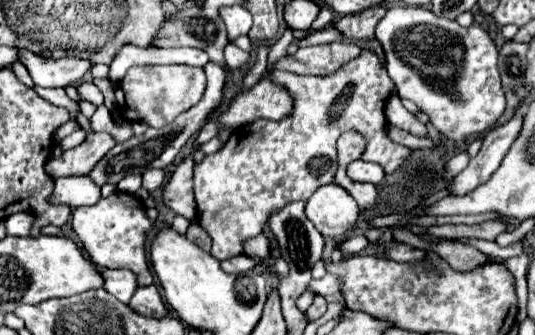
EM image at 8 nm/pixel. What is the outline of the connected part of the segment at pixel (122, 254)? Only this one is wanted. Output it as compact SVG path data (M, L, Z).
M114 192L108 198L100 198L92 206L82 206L72 212L72 226L78 234L88 258L100 268L128 268L138 276L140 286L150 286L152 276L146 262L146 234L154 222L146 216L140 200L132 194Z

